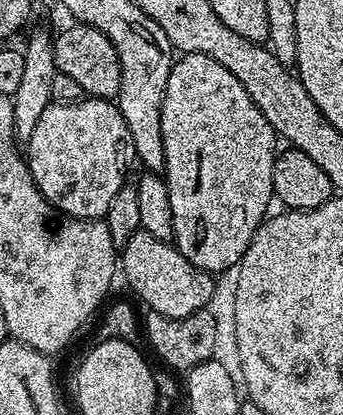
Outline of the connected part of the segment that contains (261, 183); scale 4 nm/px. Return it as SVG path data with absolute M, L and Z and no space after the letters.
M189 52L180 55L171 66L169 82L165 86L165 102L161 110L161 138L165 142L165 179L169 190L169 206L173 210L173 230L175 231L173 243L175 247L185 258L189 258L189 262L193 262L193 266L202 268L205 272L218 274L218 272L225 271L226 268L234 269L245 254L253 234L268 215L267 207L273 204L273 170L277 155L277 147L275 148L277 135L273 126L266 121L265 115L254 104L241 82L237 78L233 78L233 74L229 74L229 70L225 70L225 66L221 66L221 62L213 62L213 58L209 58L205 54Z

